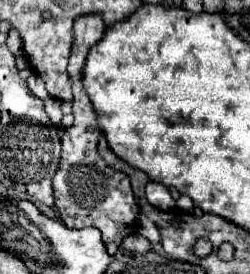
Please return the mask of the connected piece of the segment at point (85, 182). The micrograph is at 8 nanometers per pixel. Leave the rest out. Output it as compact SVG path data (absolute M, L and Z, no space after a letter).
M82 16L74 24L76 40L74 40L70 64L68 64L68 74L74 88L74 102L72 102L74 124L66 128L62 134L62 160L52 178L52 188L54 188L54 204L60 212L62 222L68 228L82 228L82 226L98 228L108 254L114 256L122 240L134 232L140 208L134 200L130 178L124 172L116 172L112 166L108 166L96 150L98 138L100 138L100 124L96 122L96 112L92 108L92 102L82 88L82 70L86 64L86 56L90 48L98 44L104 30L106 28L100 16Z

